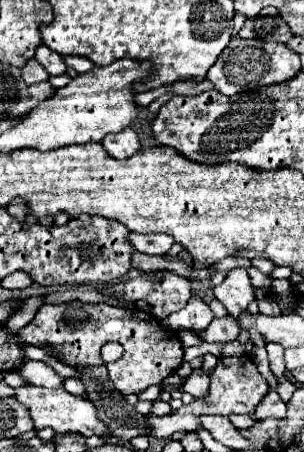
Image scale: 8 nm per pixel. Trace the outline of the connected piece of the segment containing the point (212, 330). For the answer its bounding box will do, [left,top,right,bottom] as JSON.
[200,315,240,343]

